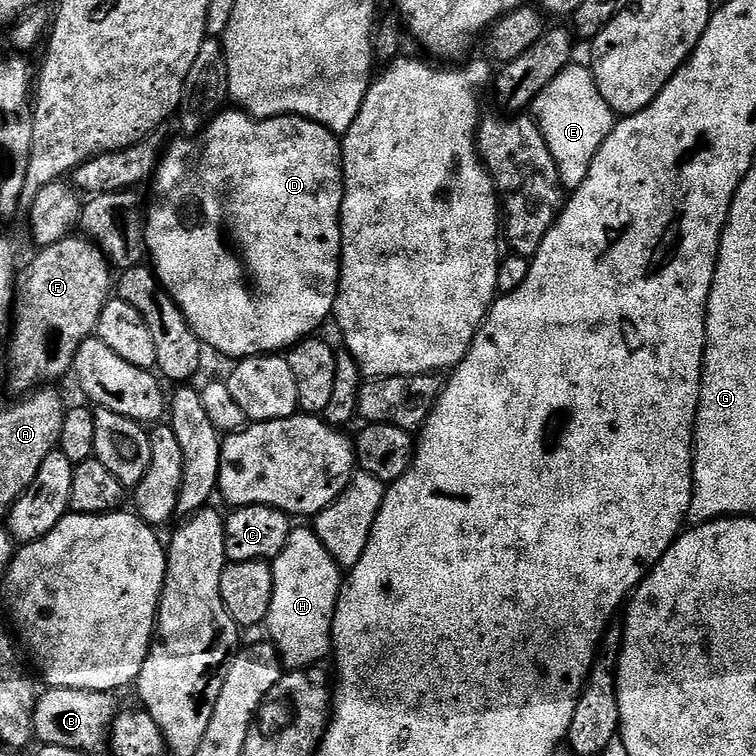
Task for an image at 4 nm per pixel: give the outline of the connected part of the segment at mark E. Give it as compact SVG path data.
M579 62L569 64L538 94L531 111L546 138L546 146L550 146L550 154L554 154L561 184L568 190L582 186L602 142L606 142L614 127L612 107L602 98L591 67L584 65L583 68Z

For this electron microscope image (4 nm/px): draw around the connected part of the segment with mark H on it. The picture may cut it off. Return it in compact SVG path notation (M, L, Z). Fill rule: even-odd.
M300 526L293 527L286 546L270 567L274 594L266 621L267 639L280 653L285 669L303 670L319 665L332 652L332 623L342 587L342 569L315 531Z

